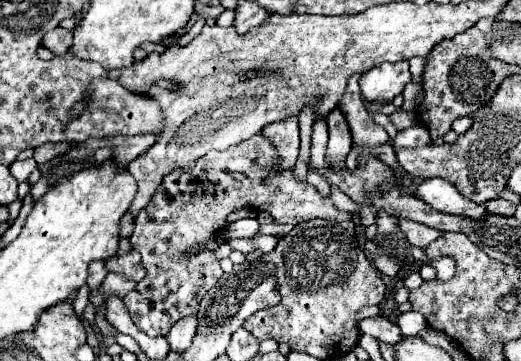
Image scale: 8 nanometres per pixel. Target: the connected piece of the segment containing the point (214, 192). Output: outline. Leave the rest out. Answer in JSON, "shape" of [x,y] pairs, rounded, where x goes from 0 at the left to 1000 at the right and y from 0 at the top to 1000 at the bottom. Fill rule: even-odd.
{"shape":[[[491,368],[464,396],[438,407],[434,418],[399,418],[392,435],[376,446],[376,457],[365,474],[338,468],[334,479],[322,479],[311,496],[307,518],[299,524],[284,573],[273,579],[261,601],[257,645],[250,651],[250,679],[273,706],[280,767],[234,834],[269,917],[276,917],[284,934],[307,934],[307,928],[319,928],[322,911],[342,884],[380,867],[380,845],[388,823],[411,795],[411,784],[430,756],[422,740],[422,723],[395,684],[395,673],[438,623],[434,601],[441,590],[461,584],[468,573],[488,579],[495,590],[511,584],[526,601],[526,612],[557,618],[557,623],[607,607],[607,601],[645,607],[645,612],[676,607],[676,590],[664,590],[641,573],[633,546],[618,546],[603,512],[595,512],[591,501],[572,501],[564,490],[564,468],[541,468],[534,413],[530,402],[522,402],[522,391],[507,368]]]}

